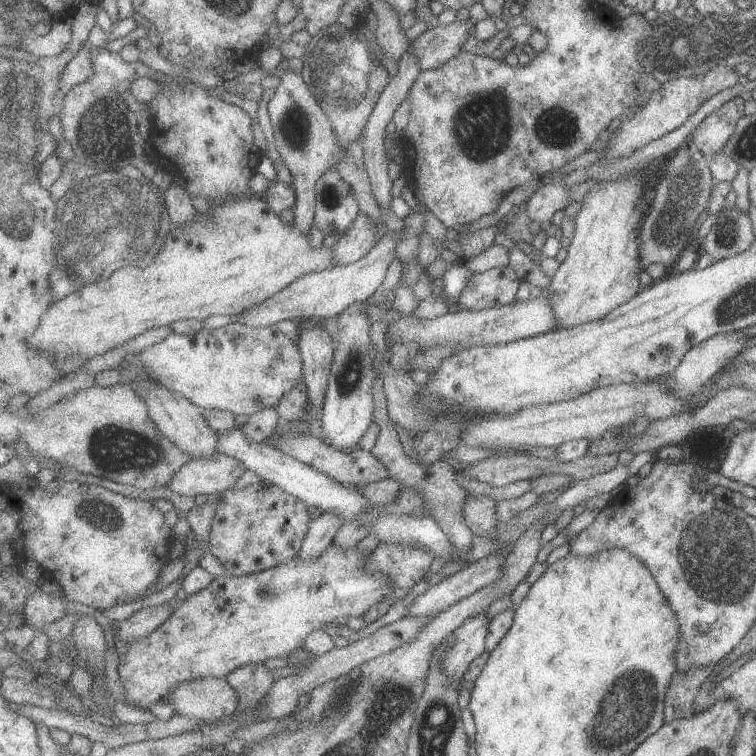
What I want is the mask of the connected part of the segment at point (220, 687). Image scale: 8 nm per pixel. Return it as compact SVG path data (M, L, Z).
M205 677L175 686L173 696L165 704L170 704L175 713L181 716L191 716L201 722L215 723L223 720L223 717L231 717L237 711L239 694L226 678Z

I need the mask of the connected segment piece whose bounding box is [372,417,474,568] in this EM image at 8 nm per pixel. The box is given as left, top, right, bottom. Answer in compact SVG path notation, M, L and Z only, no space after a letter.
M390 417L388 418L377 418L377 422L381 424L381 436L375 444L375 448L372 450L373 456L378 458L389 471L390 478L397 480L400 484L405 486L411 486L413 490L421 492L425 496L425 500L429 502L429 510L431 514L435 516L435 520L439 523L439 526L445 531L445 534L449 536L449 540L455 544L456 561L461 564L462 568L468 566L471 563L468 562L466 556L471 550L471 542L473 542L474 532L469 528L467 520L465 520L465 514L463 514L463 506L465 506L465 500L469 493L461 483L457 481L456 470L448 464L446 460L436 462L433 464L425 464L413 460L411 456L405 454L405 448L403 448L403 442L393 426L393 421Z

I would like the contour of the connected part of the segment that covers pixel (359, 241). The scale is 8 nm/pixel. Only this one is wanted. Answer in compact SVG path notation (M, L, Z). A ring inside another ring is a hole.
M360 213L355 222L335 245L335 262L347 265L361 260L377 244L377 224L366 215Z

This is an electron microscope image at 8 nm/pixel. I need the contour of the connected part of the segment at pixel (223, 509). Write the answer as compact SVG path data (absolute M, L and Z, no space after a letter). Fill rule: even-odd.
M263 483L260 487L253 484L229 489L212 499L217 504L217 510L215 510L215 520L213 520L211 534L209 534L209 542L211 543L209 551L226 568L227 574L242 577L271 570L275 566L287 564L291 559L301 554L312 521L309 512L307 512L309 506L301 498L295 498L295 495L289 494L281 486Z

